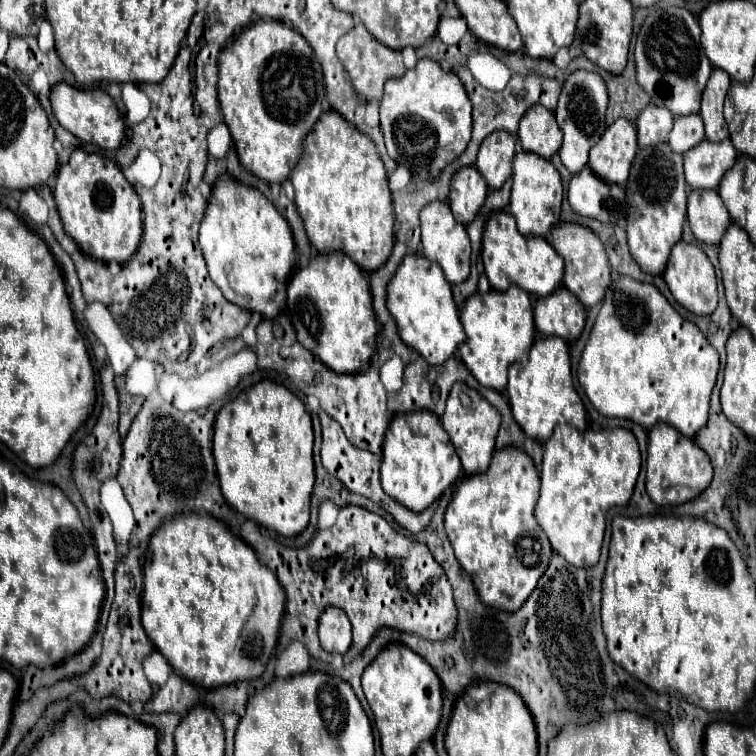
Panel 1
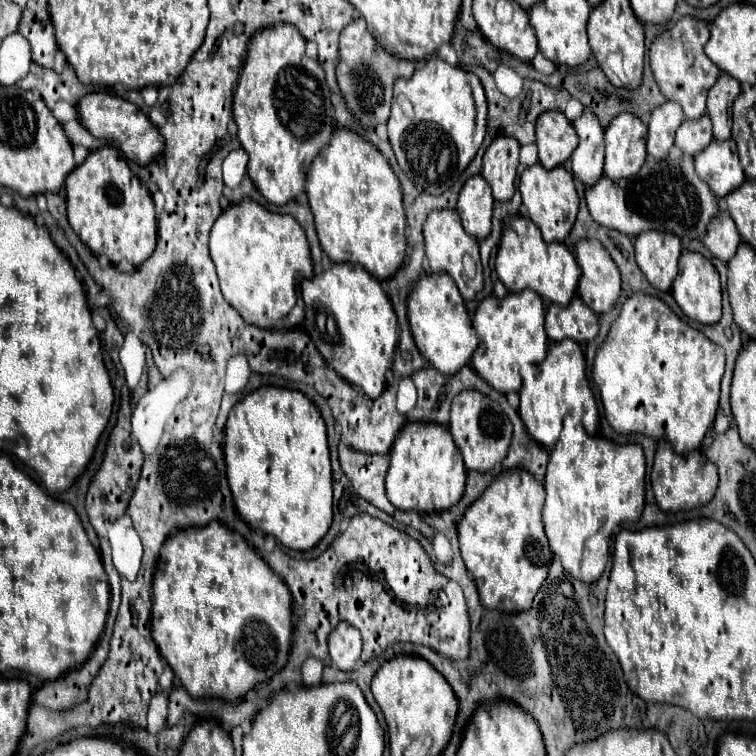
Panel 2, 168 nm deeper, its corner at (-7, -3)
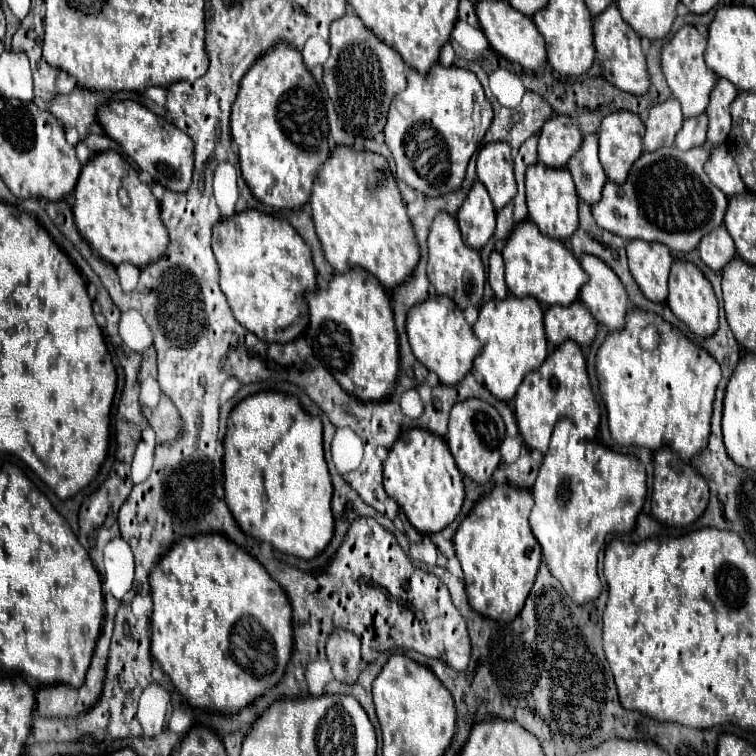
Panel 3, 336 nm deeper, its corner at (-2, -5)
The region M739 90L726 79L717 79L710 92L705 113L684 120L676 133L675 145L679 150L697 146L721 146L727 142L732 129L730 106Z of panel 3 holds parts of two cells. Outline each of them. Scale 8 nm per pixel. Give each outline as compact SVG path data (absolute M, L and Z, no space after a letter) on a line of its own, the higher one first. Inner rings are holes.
M717 79L710 92L706 116L708 117L707 143L710 147L721 146L727 142L732 129L730 106L739 90L726 79Z
M706 113L685 119L682 127L680 127L680 131L675 136L675 145L677 148L685 151L697 146L708 146L708 123Z

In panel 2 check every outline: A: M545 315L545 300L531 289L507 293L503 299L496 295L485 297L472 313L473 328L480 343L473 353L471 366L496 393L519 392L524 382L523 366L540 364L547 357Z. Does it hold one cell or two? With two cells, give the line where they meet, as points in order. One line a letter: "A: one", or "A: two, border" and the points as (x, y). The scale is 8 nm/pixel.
A: one

